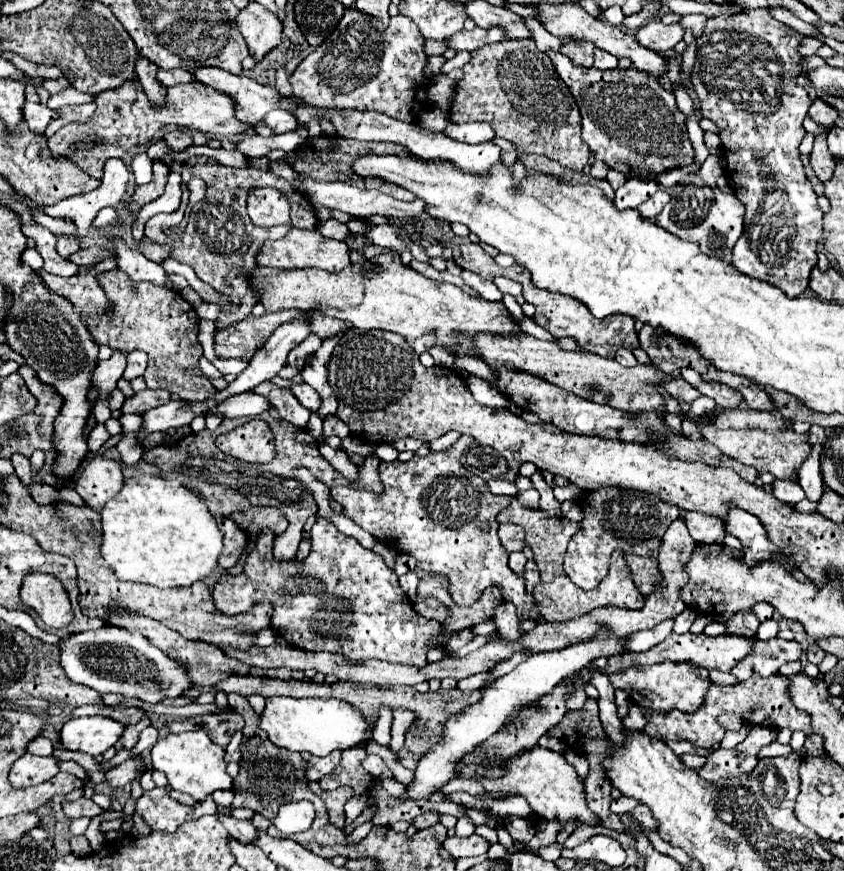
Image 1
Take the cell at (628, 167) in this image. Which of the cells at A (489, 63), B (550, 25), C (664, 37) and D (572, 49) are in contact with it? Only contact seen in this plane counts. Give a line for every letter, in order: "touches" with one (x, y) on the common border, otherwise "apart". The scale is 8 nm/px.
A: touches (574, 101)
B: touches (645, 71)
C: apart
D: touches (572, 61)

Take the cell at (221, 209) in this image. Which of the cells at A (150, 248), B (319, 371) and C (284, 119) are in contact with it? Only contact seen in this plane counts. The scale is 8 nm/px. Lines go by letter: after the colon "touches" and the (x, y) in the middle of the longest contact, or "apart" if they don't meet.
A: touches (160, 243)
B: apart
C: apart

